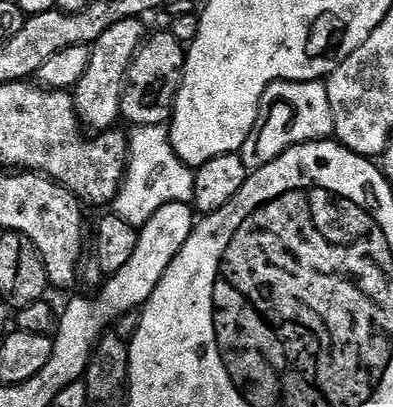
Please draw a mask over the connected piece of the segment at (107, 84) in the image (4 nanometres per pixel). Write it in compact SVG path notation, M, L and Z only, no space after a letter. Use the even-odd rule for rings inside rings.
M129 18L120 20L120 24L112 24L100 40L89 47L90 59L87 71L72 90L74 110L78 114L79 123L90 132L110 132L114 125L122 118L122 90L126 86L126 71L130 68L130 62L138 53L139 46L144 41L142 34L141 18ZM90 129L90 130L89 130Z

